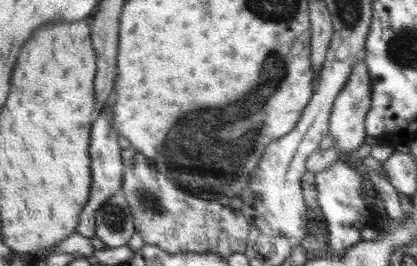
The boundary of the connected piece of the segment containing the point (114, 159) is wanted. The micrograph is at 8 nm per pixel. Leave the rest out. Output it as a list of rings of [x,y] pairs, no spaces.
[[[104,109],[103,113],[96,118],[96,123],[92,127],[89,155],[91,159],[90,171],[92,171],[92,185],[90,186],[90,196],[88,196],[88,203],[80,211],[80,222],[76,226],[74,233],[82,235],[82,237],[92,238],[96,233],[96,210],[114,194],[121,191],[123,187],[124,165],[120,153],[122,149],[118,145],[118,135],[112,129],[112,117],[106,113],[108,109]]]

